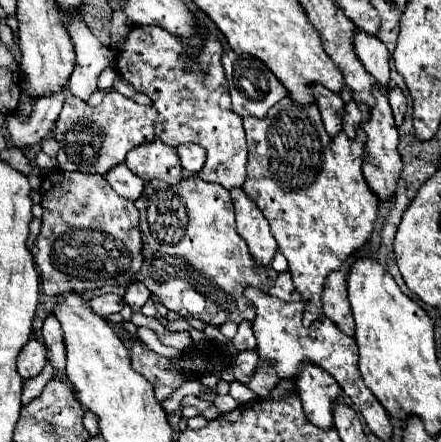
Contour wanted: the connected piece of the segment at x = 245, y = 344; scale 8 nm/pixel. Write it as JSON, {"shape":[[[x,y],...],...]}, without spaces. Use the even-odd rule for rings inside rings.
{"shape":[[[240,322],[238,326],[238,332],[234,336],[234,346],[238,352],[244,352],[244,350],[256,350],[256,338],[254,338],[254,332],[252,332],[252,324],[250,322]]]}

